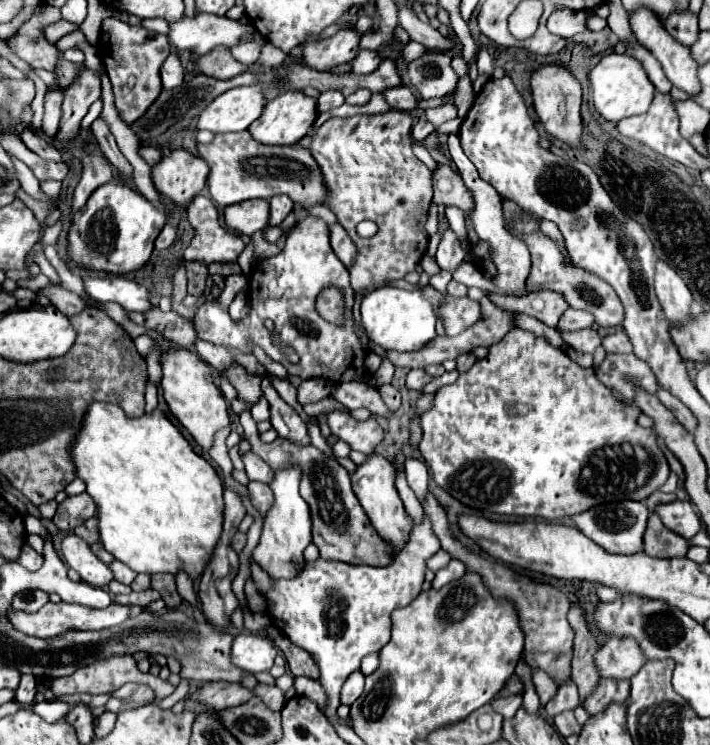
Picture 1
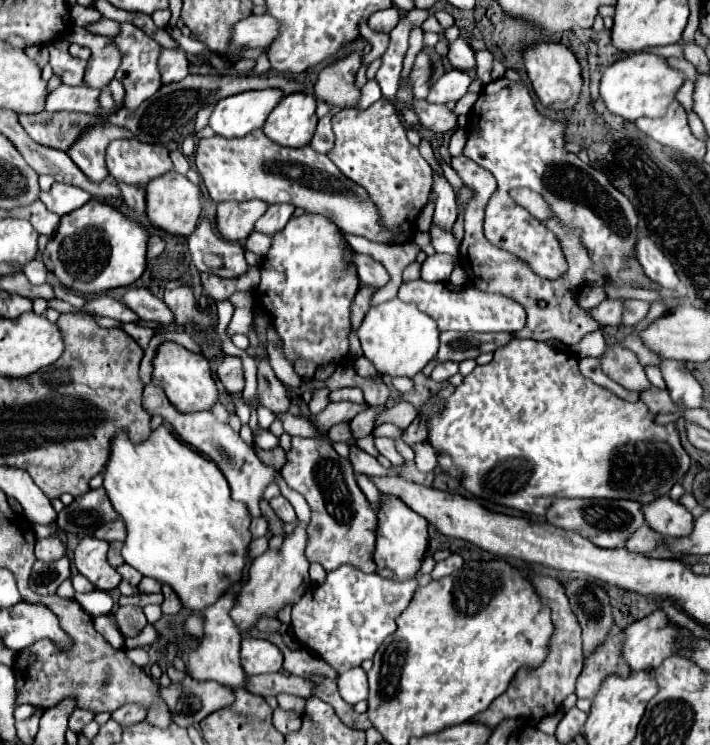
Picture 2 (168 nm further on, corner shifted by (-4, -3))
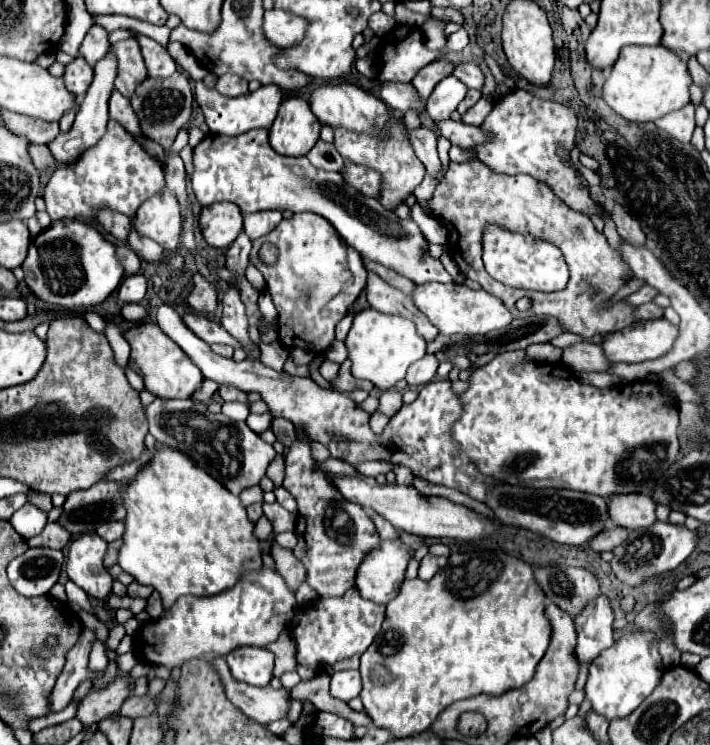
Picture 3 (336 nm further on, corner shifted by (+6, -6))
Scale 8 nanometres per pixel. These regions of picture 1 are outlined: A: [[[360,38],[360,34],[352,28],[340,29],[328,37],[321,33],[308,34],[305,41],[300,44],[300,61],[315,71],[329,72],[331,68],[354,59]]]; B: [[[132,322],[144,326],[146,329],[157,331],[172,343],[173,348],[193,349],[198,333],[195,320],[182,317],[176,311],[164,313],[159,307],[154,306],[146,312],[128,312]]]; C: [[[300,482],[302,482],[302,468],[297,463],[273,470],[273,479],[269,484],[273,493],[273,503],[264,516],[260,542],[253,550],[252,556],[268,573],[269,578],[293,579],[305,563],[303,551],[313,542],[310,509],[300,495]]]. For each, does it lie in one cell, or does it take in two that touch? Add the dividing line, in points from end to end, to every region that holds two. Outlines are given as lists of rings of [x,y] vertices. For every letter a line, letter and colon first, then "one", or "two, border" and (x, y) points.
A: one
B: one
C: one

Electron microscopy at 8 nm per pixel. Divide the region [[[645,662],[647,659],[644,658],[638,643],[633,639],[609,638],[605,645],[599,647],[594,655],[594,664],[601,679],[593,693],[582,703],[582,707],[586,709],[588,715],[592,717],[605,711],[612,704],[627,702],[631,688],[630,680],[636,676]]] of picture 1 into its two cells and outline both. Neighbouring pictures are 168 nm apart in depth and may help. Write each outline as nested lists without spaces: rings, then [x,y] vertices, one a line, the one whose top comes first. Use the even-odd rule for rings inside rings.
[[[609,638],[594,655],[594,664],[600,678],[632,680],[647,662],[633,639]]]
[[[600,679],[596,689],[591,693],[582,707],[588,715],[598,715],[612,704],[627,702],[630,694],[630,680]]]

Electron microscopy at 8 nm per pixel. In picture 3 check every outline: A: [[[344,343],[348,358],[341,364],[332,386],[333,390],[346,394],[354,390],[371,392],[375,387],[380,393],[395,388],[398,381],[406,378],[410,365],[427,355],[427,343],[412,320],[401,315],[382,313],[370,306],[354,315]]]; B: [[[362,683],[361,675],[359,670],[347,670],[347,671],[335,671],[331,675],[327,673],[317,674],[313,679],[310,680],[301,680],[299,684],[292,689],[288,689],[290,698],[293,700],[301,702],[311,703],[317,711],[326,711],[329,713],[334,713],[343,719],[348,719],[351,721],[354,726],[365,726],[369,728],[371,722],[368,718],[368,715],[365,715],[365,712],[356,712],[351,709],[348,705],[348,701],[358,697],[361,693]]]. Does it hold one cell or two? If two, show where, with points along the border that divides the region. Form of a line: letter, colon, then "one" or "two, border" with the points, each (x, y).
A: two, border (347, 359), (351, 363), (350, 371), (356, 378), (369, 380), (375, 386)
B: two, border (331, 676), (328, 686), (329, 692), (336, 698), (346, 702)

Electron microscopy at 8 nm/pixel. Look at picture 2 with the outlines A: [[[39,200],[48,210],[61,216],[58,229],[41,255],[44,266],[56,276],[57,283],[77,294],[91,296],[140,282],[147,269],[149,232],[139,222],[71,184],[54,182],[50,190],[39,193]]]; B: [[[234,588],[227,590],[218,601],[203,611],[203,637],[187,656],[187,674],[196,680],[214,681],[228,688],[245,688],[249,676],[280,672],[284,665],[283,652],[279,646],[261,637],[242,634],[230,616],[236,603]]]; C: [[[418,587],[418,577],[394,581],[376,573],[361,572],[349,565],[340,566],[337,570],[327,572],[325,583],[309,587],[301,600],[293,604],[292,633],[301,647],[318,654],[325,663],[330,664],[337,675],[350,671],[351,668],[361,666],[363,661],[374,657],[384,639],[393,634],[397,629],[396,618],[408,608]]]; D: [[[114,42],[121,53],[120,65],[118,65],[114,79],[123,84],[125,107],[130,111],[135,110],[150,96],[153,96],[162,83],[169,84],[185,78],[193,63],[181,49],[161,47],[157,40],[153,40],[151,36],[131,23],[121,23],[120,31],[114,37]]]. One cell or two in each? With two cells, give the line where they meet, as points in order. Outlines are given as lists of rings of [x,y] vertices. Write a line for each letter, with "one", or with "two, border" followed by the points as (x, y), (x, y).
A: two, border (91, 199), (88, 199), (80, 207), (61, 217)
B: two, border (243, 634), (240, 639), (239, 657), (241, 667), (248, 676)
C: one
D: two, border (160, 46), (157, 70), (162, 82)

